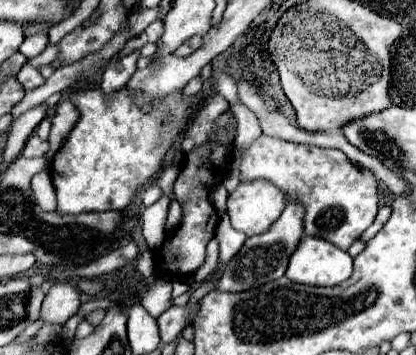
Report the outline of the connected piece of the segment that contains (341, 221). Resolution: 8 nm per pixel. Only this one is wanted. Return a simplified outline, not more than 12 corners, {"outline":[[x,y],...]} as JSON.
{"outline":[[261,134],[231,168],[305,208],[347,250],[379,210],[377,178],[341,150]]}

